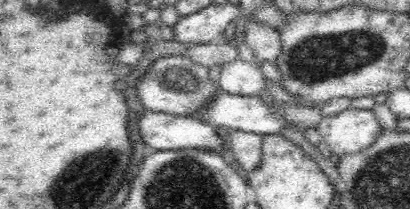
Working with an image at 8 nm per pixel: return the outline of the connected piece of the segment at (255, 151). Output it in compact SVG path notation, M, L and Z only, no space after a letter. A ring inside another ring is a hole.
M229 131L233 154L239 164L239 169L244 173L253 171L259 167L259 159L262 155L261 135L245 131Z

